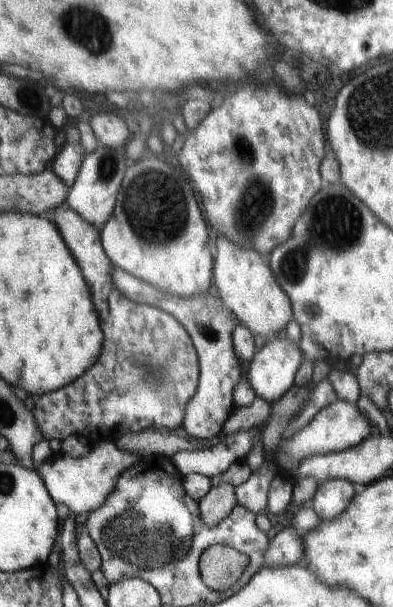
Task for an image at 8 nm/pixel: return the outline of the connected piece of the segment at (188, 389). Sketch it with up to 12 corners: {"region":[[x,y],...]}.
{"region":[[50,217],[106,351],[40,394],[47,440],[172,432],[200,384],[186,327],[117,289],[95,223]]}

